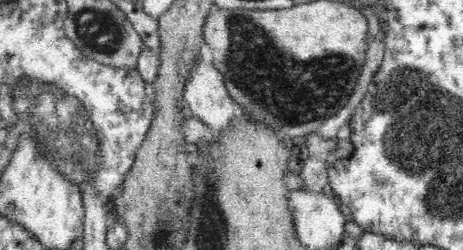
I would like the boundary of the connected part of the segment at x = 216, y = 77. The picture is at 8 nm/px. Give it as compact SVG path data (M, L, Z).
M199 58L190 66L185 86L184 102L192 114L209 127L225 132L239 108L225 87L225 79L213 62Z

